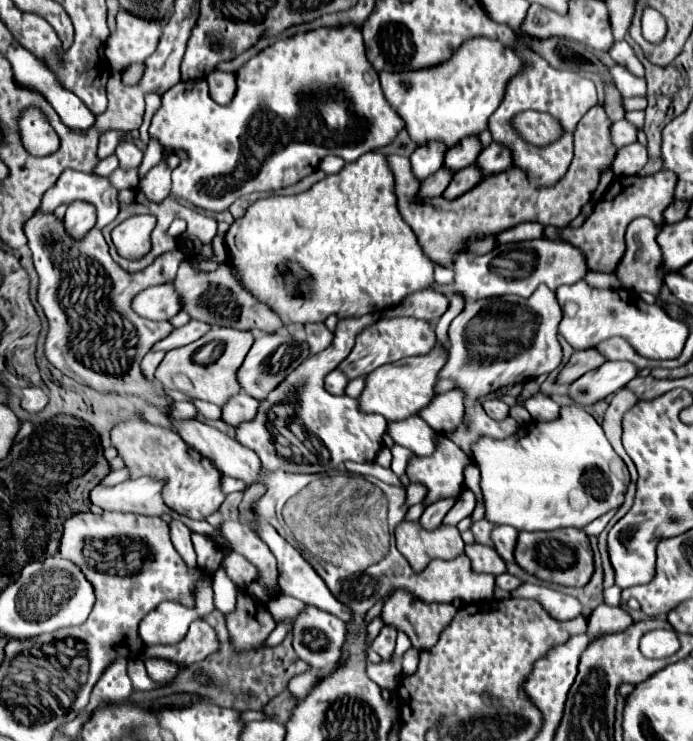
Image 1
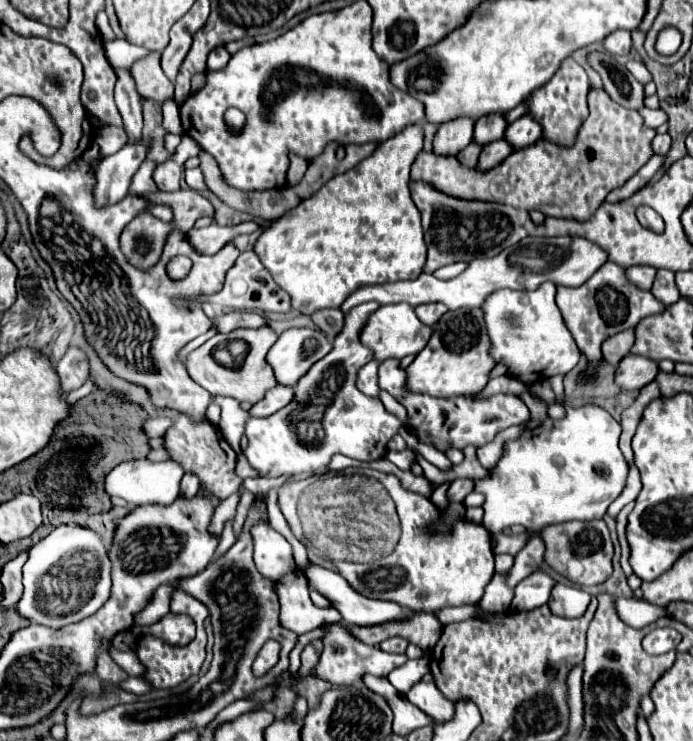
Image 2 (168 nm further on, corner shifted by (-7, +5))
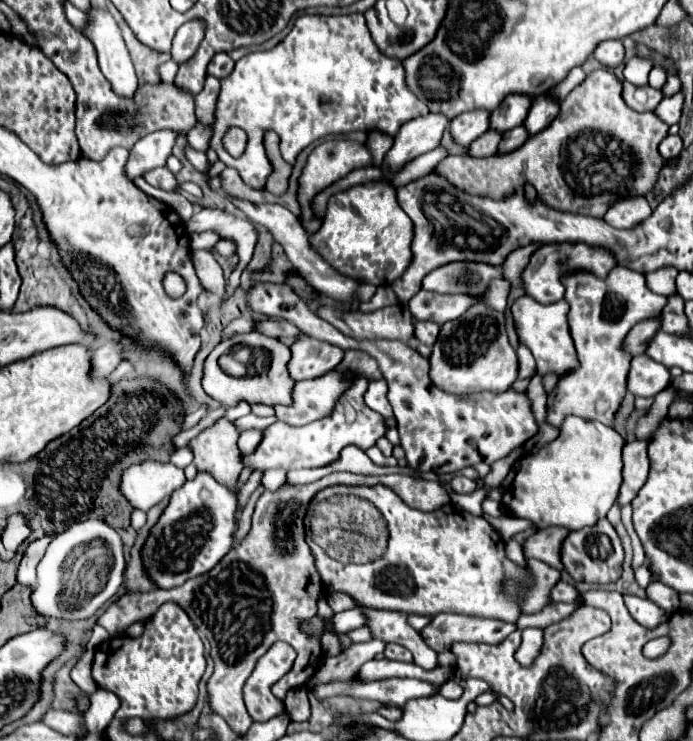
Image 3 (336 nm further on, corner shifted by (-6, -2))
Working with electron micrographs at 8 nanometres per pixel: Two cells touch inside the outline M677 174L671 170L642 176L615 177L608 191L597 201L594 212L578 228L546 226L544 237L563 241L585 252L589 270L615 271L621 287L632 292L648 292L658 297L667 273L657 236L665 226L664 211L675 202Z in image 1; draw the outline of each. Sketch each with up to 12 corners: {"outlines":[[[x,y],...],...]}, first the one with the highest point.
{"outlines":[[[671,170],[615,177],[578,228],[544,237],[585,252],[589,270],[615,271],[632,220],[660,231],[675,202]],[[635,218],[615,269],[621,287],[659,298],[667,268],[655,222]]]}

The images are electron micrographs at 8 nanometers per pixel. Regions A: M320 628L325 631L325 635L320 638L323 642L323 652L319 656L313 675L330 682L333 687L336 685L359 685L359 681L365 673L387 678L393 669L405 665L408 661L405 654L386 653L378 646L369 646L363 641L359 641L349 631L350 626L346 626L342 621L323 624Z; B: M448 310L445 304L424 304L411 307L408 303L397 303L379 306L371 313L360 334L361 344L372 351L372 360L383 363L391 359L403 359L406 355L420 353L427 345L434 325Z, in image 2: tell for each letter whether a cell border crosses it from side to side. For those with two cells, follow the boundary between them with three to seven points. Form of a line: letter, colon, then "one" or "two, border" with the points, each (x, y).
A: one
B: two, border (414, 307), (414, 314), (432, 328)

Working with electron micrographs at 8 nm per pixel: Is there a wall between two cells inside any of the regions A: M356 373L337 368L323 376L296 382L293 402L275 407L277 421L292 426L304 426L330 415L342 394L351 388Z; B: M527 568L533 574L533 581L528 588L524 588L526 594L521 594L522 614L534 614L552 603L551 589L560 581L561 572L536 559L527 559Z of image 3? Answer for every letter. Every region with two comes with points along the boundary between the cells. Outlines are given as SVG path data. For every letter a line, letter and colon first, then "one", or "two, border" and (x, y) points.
A: one
B: one

